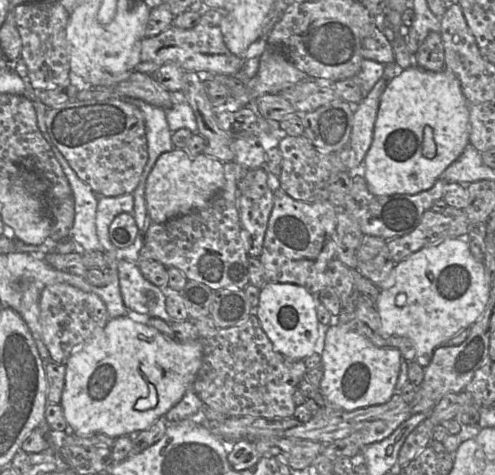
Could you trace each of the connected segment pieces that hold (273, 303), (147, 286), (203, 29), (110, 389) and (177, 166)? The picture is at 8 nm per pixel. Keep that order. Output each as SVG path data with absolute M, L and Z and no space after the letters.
M268 282L261 289L258 318L274 349L289 360L305 360L315 352L319 321L314 296L304 287L292 283Z
M120 260L118 273L120 291L128 310L160 318L170 326L176 322L166 310L164 292L142 275L137 263Z
M204 8L199 24L192 29L179 29L172 25L157 36L144 37L140 62L135 71L153 75L159 66L175 63L185 72L209 71L214 74L236 76L242 69L245 59L234 55L226 46L220 26L222 15L223 11Z
M129 315L110 318L107 324L99 331L95 331L81 347L71 354L67 361L65 385L60 404L63 408L69 431L78 437L104 434L111 438L117 438L123 435L137 435L140 431L148 429L158 418L166 415L166 413L182 399L186 391L193 387L197 373L201 367L202 358L203 345L200 339L181 343L178 340L165 337L159 330L150 325L134 321Z
M174 148L161 154L147 178L145 191L151 222L164 223L204 208L225 186L223 164L205 153L190 156L186 149Z

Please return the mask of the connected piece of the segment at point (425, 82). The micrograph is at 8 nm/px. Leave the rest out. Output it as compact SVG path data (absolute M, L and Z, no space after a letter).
M411 65L383 91L373 140L365 155L365 181L376 196L429 190L470 144L470 120L459 78L450 70L434 72Z

